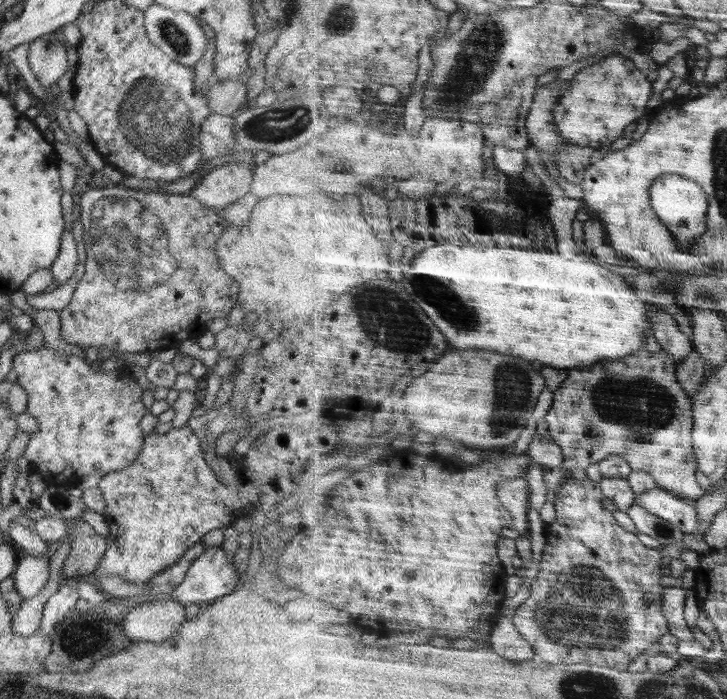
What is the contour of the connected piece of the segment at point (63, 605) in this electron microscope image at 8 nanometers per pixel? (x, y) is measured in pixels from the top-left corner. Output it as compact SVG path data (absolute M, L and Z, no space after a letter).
M80 576L68 577L64 584L60 584L58 591L48 598L44 605L43 616L41 620L41 629L48 638L52 638L52 632L58 622L62 622L70 612L77 608L80 600L78 596L78 581L82 580Z

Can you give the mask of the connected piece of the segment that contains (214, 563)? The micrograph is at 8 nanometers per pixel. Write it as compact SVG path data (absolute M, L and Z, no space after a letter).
M222 546L207 547L190 568L182 582L171 592L174 601L201 605L226 596L241 586L233 560Z

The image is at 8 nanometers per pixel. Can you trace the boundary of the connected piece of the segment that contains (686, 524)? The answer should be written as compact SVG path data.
M662 487L638 495L637 504L658 516L667 518L687 534L694 534L700 529L700 514L697 514L697 506L688 504L683 498L676 497L675 493Z

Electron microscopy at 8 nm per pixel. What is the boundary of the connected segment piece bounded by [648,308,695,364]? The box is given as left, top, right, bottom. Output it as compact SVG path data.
M650 308L648 313L654 317L655 337L662 348L672 354L677 364L684 362L684 358L695 350L695 344L690 340L690 336L686 336L678 327L676 320L663 310L656 312L656 308Z

